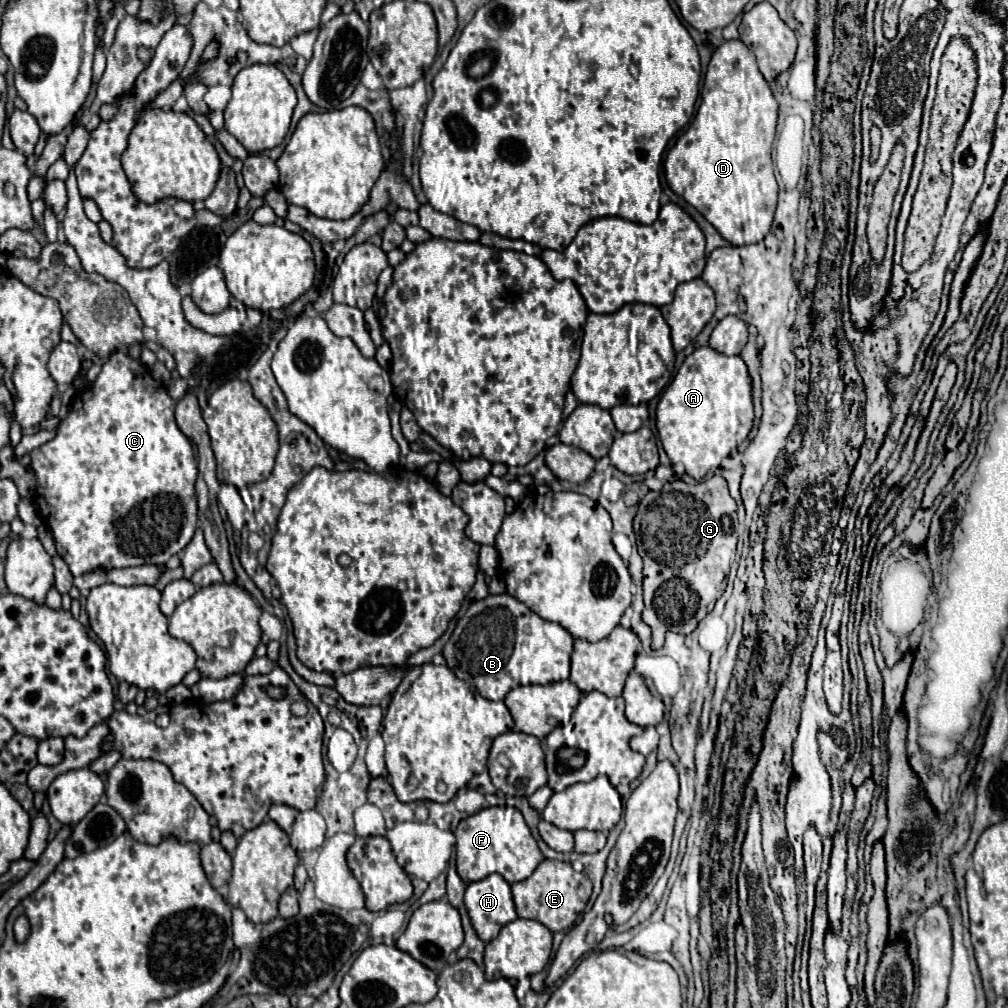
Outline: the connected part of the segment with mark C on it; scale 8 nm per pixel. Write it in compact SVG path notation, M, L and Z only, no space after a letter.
M114 352L104 362L96 382L92 386L84 388L78 396L74 396L72 408L70 408L68 416L62 420L56 438L30 452L32 470L38 480L38 488L36 488L38 490L36 504L40 506L38 510L54 534L58 554L64 558L64 562L68 564L68 568L74 576L80 576L80 574L96 570L96 568L112 570L112 568L128 568L128 566L142 566L142 564L166 564L170 556L184 550L186 544L192 540L196 522L198 522L198 506L196 506L196 494L194 494L194 482L196 482L198 470L196 470L196 458L194 458L192 444L174 422L174 408L176 408L176 402L166 394L164 384L156 382L144 364L140 364L138 360L132 360L124 352Z

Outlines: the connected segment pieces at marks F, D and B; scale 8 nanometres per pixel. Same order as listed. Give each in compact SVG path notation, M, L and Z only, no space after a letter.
M510 806L498 808L484 808L464 820L454 830L456 836L456 866L458 874L464 882L476 882L492 872L504 876L504 880L520 882L526 880L536 866L542 862L542 852L530 834L530 828L524 822L520 810Z
M726 40L714 54L706 70L700 108L664 160L664 176L668 186L692 204L732 246L748 246L764 240L772 228L778 184L772 166L772 142L776 134L778 104L764 76L758 70L754 52L740 40Z
M490 594L470 604L464 618L458 620L442 654L446 666L460 680L474 684L484 698L504 700L516 686L566 680L570 674L572 644L570 632L560 624L542 620L514 596Z

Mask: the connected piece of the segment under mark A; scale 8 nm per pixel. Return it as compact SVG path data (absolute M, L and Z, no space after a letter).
M702 346L686 356L674 380L662 392L656 408L660 442L677 476L688 474L702 480L710 470L744 442L752 430L752 382L740 356L726 356Z

